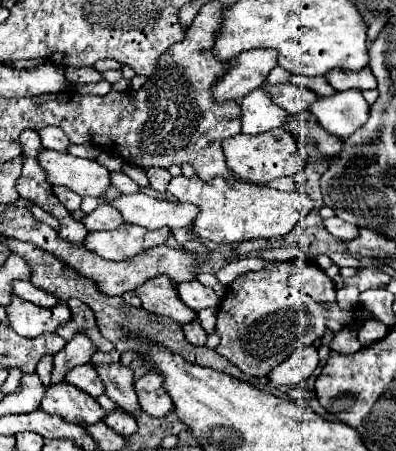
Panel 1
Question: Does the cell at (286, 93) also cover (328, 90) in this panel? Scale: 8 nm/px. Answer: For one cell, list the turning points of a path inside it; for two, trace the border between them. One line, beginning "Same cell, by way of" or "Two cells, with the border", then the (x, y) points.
Two cells, with the border (290, 83), (312, 90), (313, 92), (316, 92), (320, 97)

